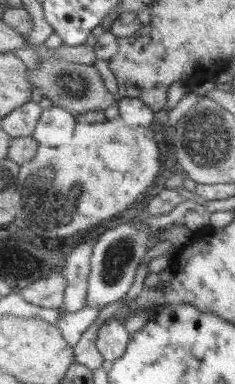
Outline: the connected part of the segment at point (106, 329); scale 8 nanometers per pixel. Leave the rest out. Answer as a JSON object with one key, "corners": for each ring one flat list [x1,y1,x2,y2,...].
{"corners":[[107,319,98,330,96,347,104,360,117,360,127,348,130,334,121,320]]}

